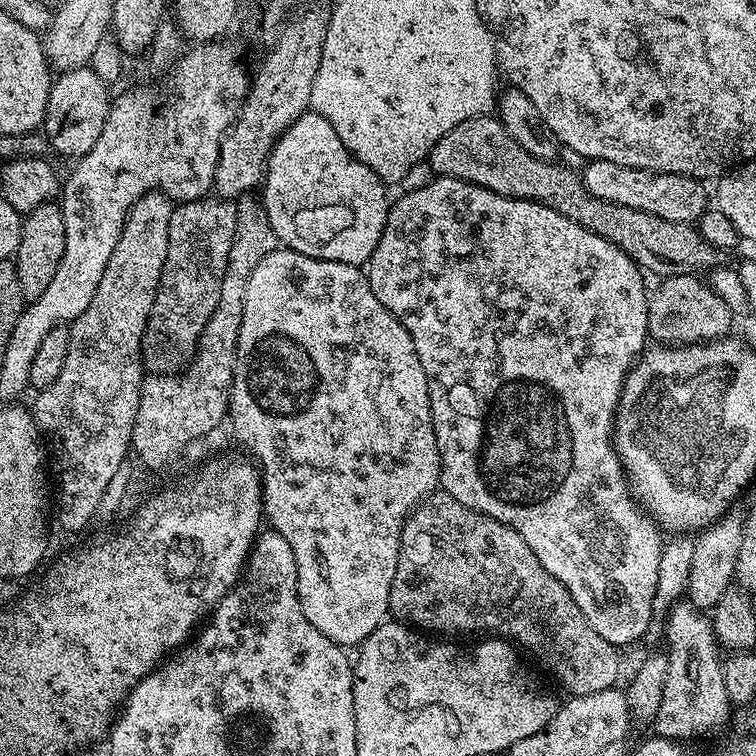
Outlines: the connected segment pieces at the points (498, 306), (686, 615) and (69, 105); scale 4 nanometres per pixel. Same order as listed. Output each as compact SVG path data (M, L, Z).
M436 176L426 186L422 186L422 190L404 192L397 200L395 197L394 203L388 210L382 238L378 238L378 246L374 246L374 254L366 265L366 275L370 282L370 290L374 290L378 302L382 302L382 306L386 306L386 310L390 310L390 314L394 314L394 318L398 318L398 322L402 322L406 326L406 330L410 330L410 338L414 338L414 350L418 350L422 370L426 370L430 410L434 422L434 438L440 447L439 487L443 491L449 492L454 498L458 498L458 502L462 502L462 506L470 506L472 510L478 510L490 518L518 530L518 534L522 534L522 538L526 538L526 546L530 546L530 550L534 550L534 554L538 554L538 562L542 562L542 566L546 566L546 570L550 570L550 574L554 574L554 578L558 578L558 582L562 582L566 586L566 590L570 590L570 596L574 598L574 602L578 602L578 610L582 610L582 614L586 614L586 622L590 622L590 626L594 626L594 630L598 630L598 634L602 634L602 638L606 638L606 642L617 646L634 643L652 622L652 615L654 615L652 603L656 597L656 587L658 586L658 562L662 547L662 539L660 540L662 529L651 515L640 507L636 497L632 495L628 476L624 472L620 456L614 447L616 408L620 404L620 392L624 388L624 379L628 377L632 365L639 360L641 352L644 351L650 340L648 335L648 297L650 292L647 287L644 289L645 273L640 265L628 253L622 251L618 244L586 230L581 224L566 218L561 212L550 206L539 204L533 200L519 200L502 194L494 194L494 190L486 190L477 184L468 184L465 180L459 180L453 176Z
M691 602L673 604L667 616L668 666L675 675L677 672L684 676L684 692L664 691L654 721L654 732L669 740L692 742L688 740L722 727L728 715L734 712L734 706L728 701L726 686L722 682L722 652L716 643L711 619Z
M90 66L61 72L53 79L42 125L43 135L53 153L56 151L60 156L79 158L86 155L94 142L98 142L98 134L102 134L102 126L106 126L110 103L108 92L109 85L104 84Z

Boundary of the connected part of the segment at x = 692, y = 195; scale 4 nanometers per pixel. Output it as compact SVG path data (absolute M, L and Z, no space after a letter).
M590 160L583 165L582 179L586 190L594 198L609 200L634 210L654 214L674 222L696 222L705 212L708 196L699 179L695 176L679 176L677 172L658 172L653 174L643 168L631 168L605 160Z

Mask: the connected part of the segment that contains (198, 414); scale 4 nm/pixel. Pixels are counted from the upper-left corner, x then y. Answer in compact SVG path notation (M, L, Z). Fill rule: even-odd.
M245 194L235 201L236 205L236 229L234 230L234 246L230 246L230 258L226 266L226 274L224 281L220 287L220 297L218 298L218 306L214 306L214 314L210 314L210 318L206 322L206 326L200 335L200 341L196 347L196 355L193 356L191 364L183 369L182 374L148 374L145 375L143 382L140 383L140 397L138 398L138 414L134 422L134 430L132 431L132 447L131 451L136 452L144 459L144 464L148 468L160 468L164 464L164 460L172 460L187 444L192 444L195 440L200 440L203 436L208 436L220 423L225 423L228 414L228 393L232 390L232 371L236 365L236 347L238 346L238 330L242 326L242 302L246 294L246 282L250 278L250 274L254 270L254 266L258 266L258 262L262 262L262 258L266 258L266 254L270 254L277 248L278 241L274 230L270 226L270 218L266 218L263 203L259 199L251 200L251 195Z

